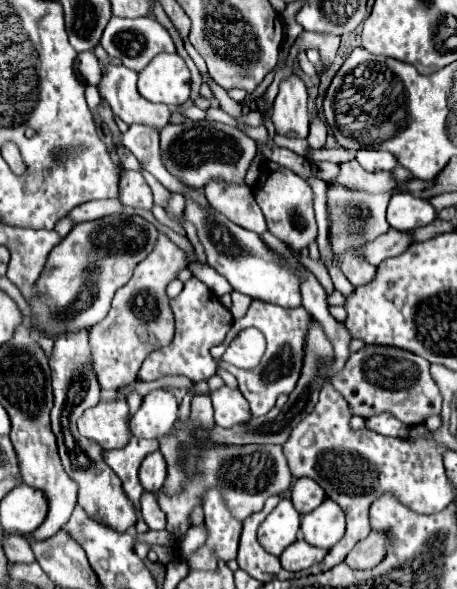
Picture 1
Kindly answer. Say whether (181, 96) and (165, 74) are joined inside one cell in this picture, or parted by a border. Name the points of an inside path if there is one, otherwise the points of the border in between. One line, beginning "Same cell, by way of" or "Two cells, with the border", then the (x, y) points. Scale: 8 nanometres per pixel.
Same cell, by way of (181, 94)

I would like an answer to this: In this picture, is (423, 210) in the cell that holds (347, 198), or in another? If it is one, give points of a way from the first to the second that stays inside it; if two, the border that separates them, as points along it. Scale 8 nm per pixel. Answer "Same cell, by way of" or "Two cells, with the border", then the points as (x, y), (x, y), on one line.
Two cells, with the border (391, 227), (387, 221), (387, 207), (389, 201), (391, 200), (391, 197), (394, 194), (397, 194), (398, 192), (405, 192)

